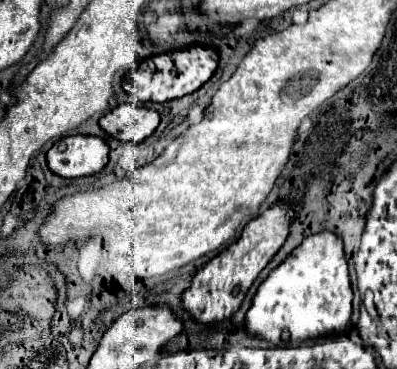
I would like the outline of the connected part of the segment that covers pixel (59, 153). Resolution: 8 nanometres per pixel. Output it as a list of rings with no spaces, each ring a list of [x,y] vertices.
[[[70,135],[58,139],[46,153],[48,169],[64,179],[88,177],[108,163],[108,145],[100,137]]]

